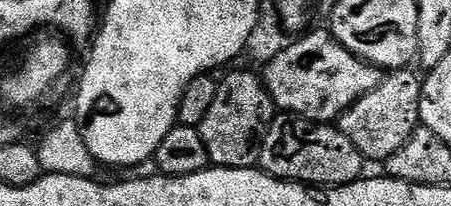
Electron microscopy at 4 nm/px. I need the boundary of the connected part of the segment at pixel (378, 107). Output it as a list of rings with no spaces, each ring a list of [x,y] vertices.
[[[395,69],[384,74],[383,79],[372,89],[365,93],[355,104],[340,115],[337,126],[364,157],[364,160],[382,164],[383,160],[393,157],[409,137],[420,127],[419,106],[421,105],[421,93],[423,85],[420,76],[415,76],[411,69]]]

